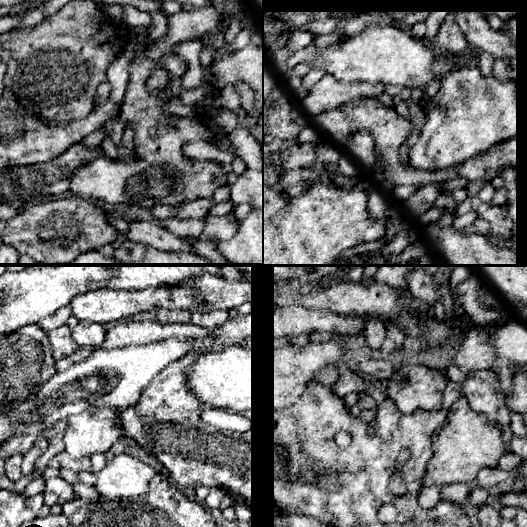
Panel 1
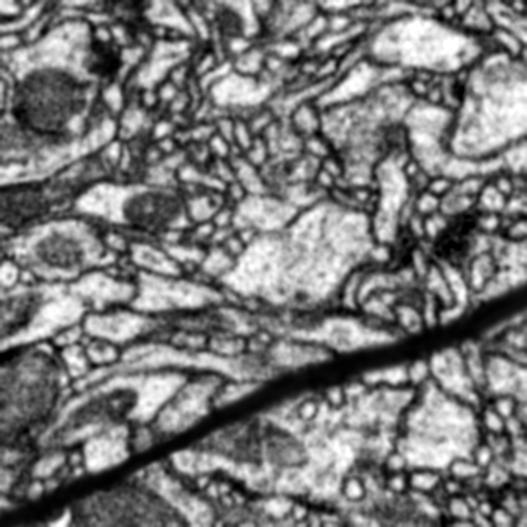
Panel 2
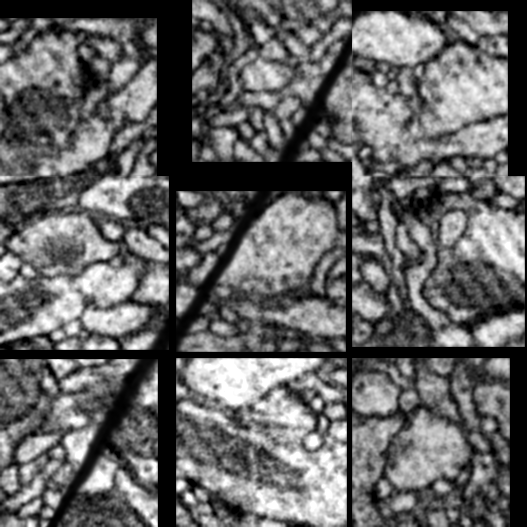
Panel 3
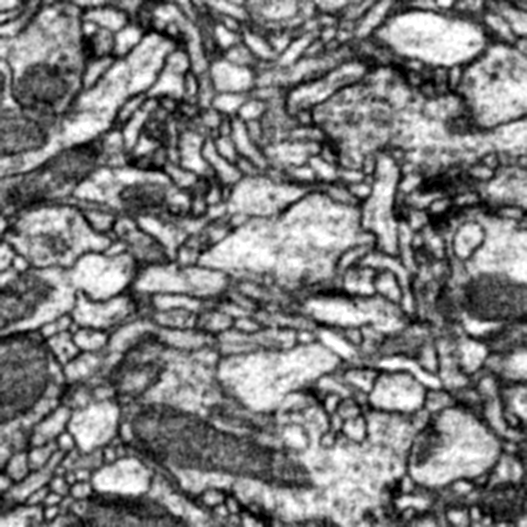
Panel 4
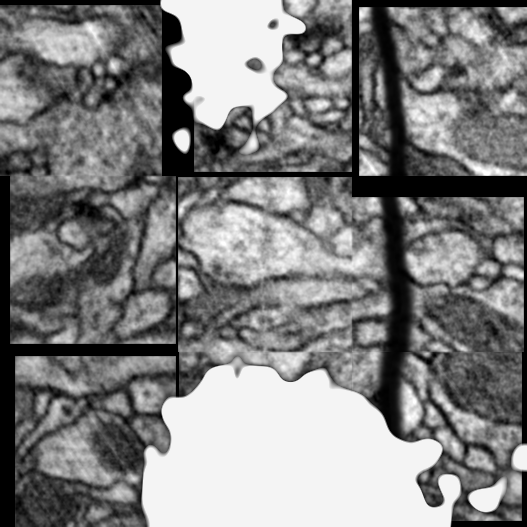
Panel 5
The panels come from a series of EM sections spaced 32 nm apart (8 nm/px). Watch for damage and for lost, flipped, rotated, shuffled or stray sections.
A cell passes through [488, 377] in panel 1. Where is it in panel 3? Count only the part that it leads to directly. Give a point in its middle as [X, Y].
[434, 391]

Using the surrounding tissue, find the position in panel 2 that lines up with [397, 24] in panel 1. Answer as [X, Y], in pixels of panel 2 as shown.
[425, 9]

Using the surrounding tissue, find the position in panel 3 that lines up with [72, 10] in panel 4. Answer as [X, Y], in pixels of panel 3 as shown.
[65, 35]

